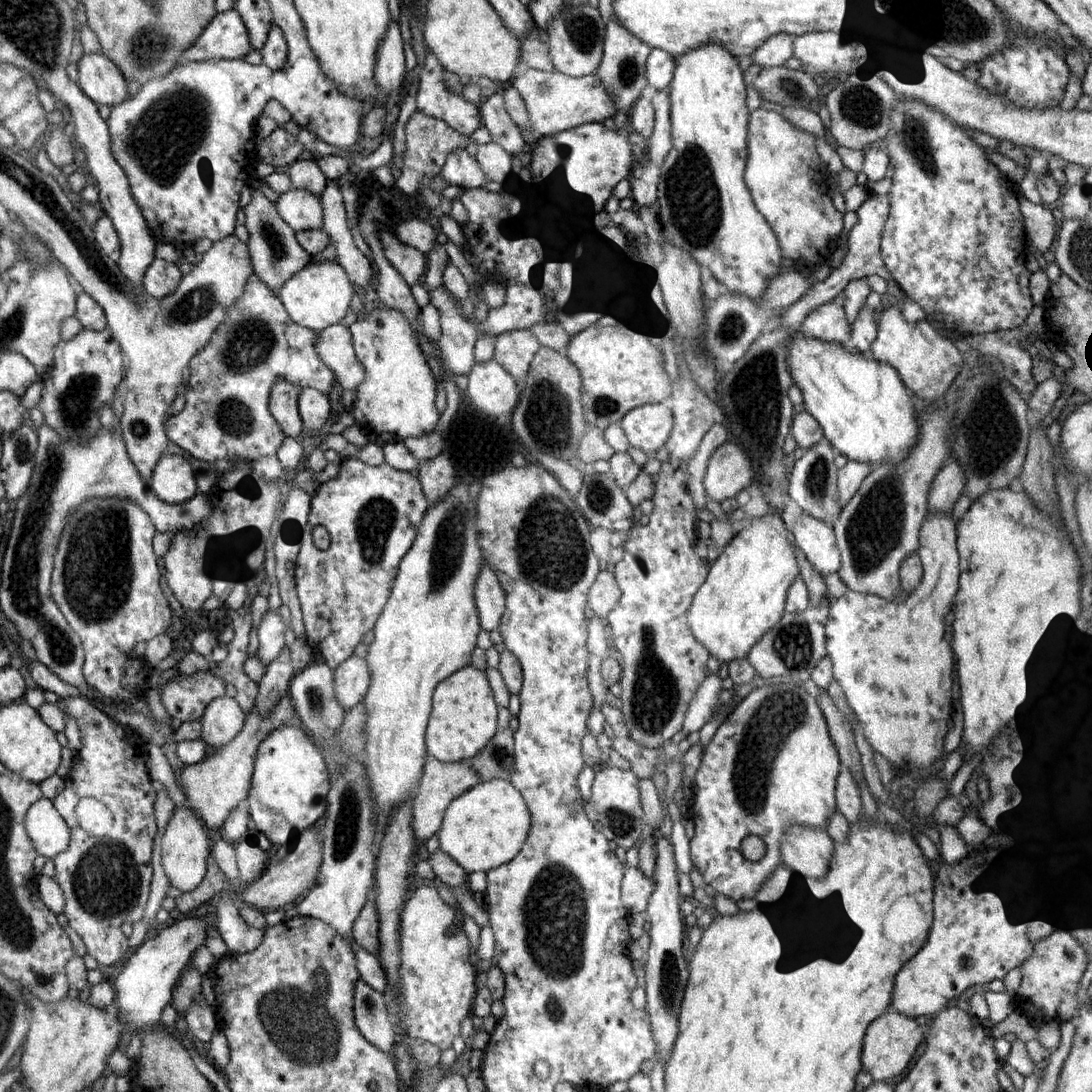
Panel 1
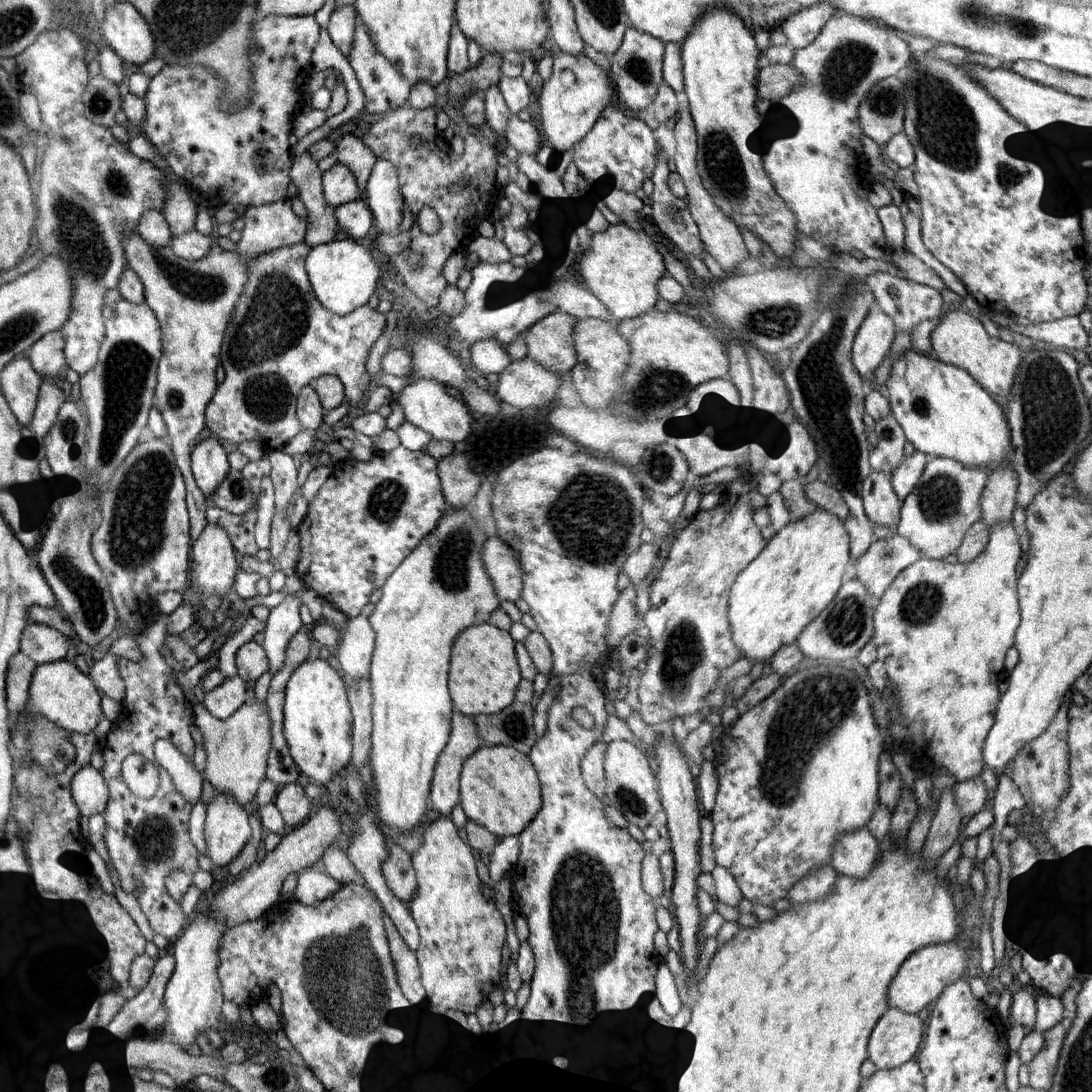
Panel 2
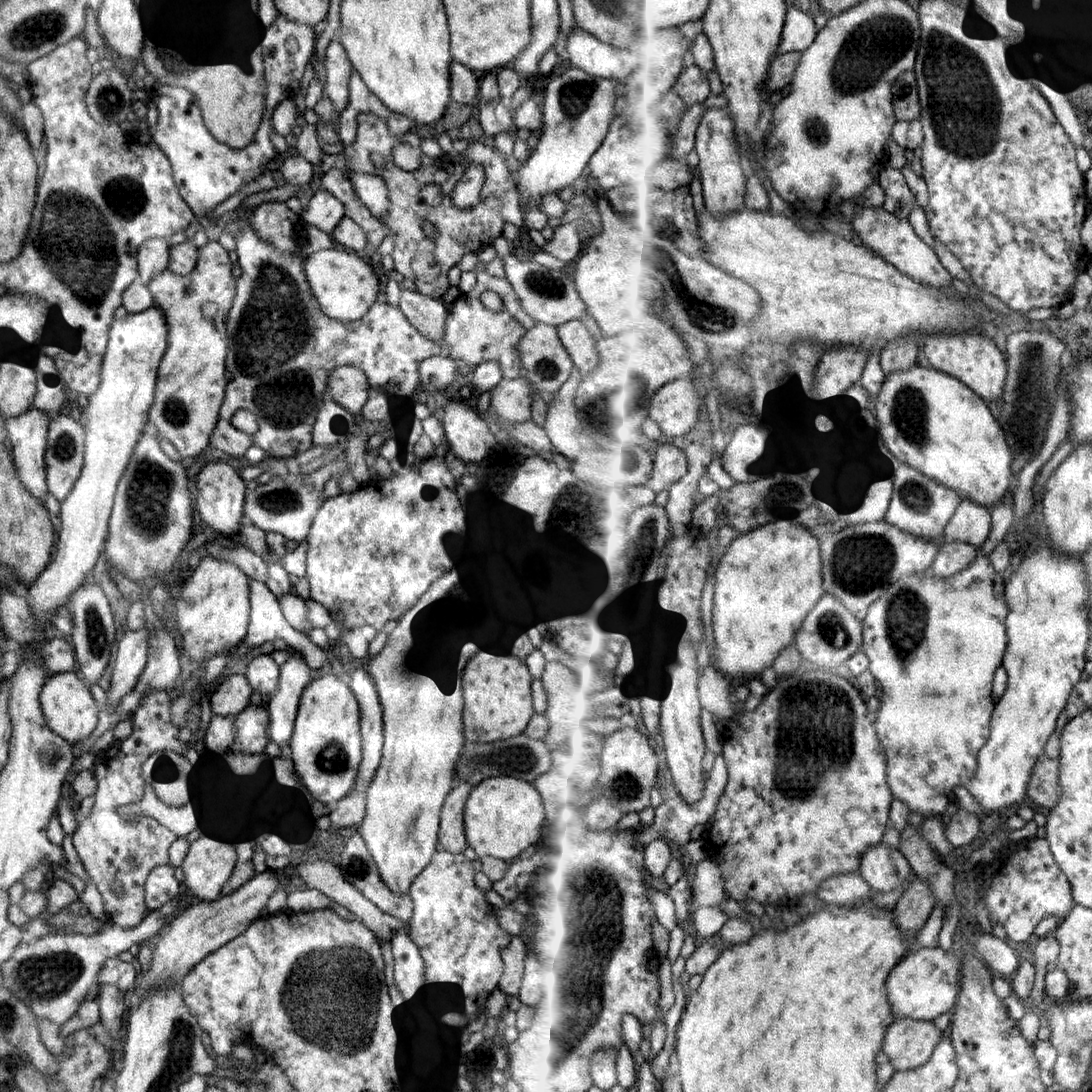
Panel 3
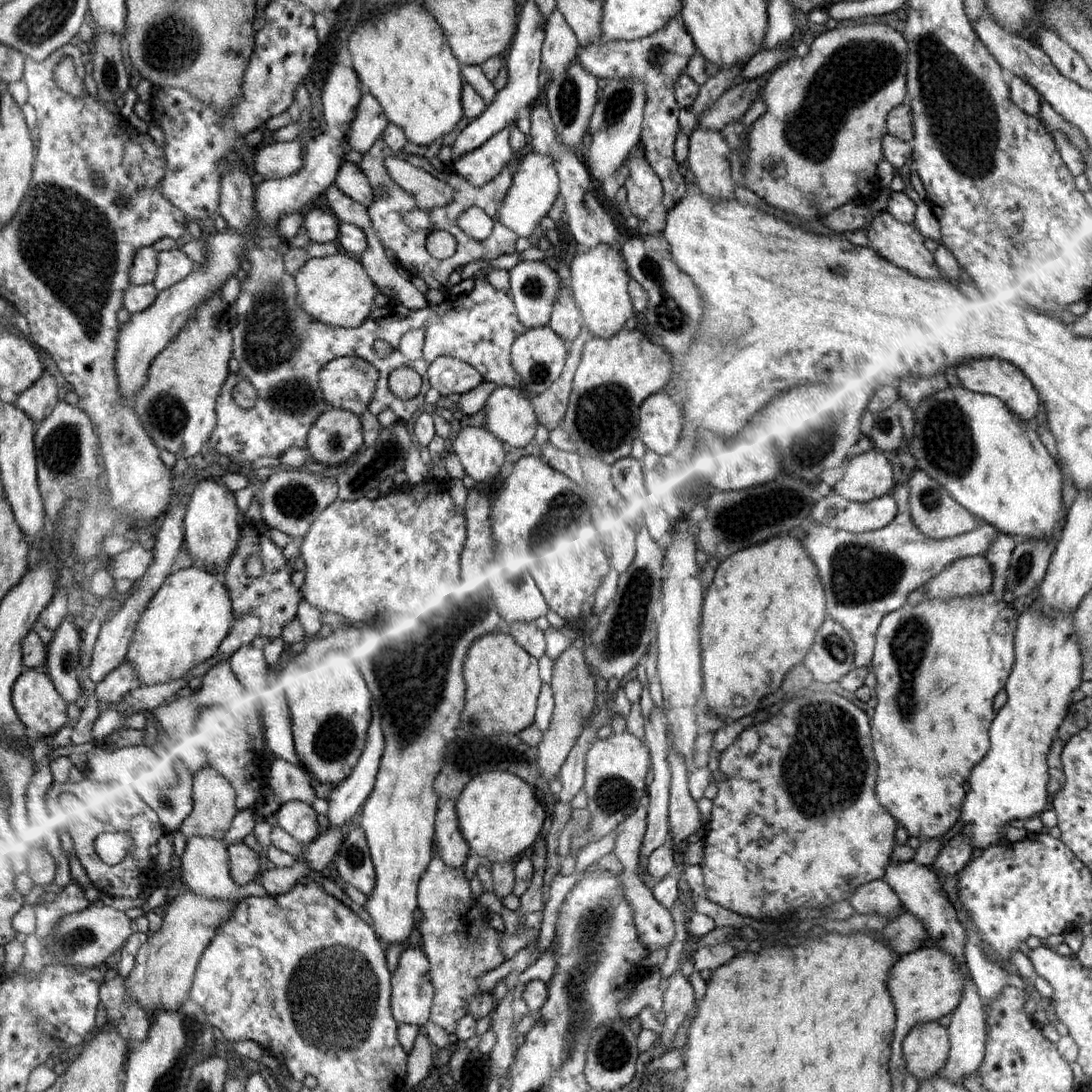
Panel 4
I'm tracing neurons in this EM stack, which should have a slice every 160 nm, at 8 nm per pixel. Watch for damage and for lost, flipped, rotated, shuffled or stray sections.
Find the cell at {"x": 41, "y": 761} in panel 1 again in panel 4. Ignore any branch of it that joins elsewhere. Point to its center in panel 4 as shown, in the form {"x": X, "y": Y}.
{"x": 42, "y": 710}

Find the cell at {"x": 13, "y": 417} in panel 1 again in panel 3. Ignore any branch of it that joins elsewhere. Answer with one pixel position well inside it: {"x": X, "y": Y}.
{"x": 28, "y": 435}

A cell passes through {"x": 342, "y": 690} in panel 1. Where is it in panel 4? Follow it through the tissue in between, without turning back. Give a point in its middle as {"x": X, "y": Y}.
{"x": 345, "y": 801}

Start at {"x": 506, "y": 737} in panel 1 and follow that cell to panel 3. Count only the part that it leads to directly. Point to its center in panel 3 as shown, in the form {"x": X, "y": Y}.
{"x": 521, "y": 758}

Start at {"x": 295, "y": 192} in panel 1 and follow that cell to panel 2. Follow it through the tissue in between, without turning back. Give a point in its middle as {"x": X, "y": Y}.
{"x": 341, "y": 186}

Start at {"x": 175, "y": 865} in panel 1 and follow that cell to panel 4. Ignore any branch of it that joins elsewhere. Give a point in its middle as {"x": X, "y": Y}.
{"x": 208, "y": 871}

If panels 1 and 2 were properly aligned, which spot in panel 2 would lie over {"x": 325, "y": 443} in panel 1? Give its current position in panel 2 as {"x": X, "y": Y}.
{"x": 339, "y": 425}

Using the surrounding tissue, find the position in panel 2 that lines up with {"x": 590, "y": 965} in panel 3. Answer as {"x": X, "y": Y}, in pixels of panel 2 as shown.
{"x": 588, "y": 975}

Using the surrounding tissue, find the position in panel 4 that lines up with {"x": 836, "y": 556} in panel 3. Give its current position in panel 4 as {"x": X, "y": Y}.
{"x": 842, "y": 568}

